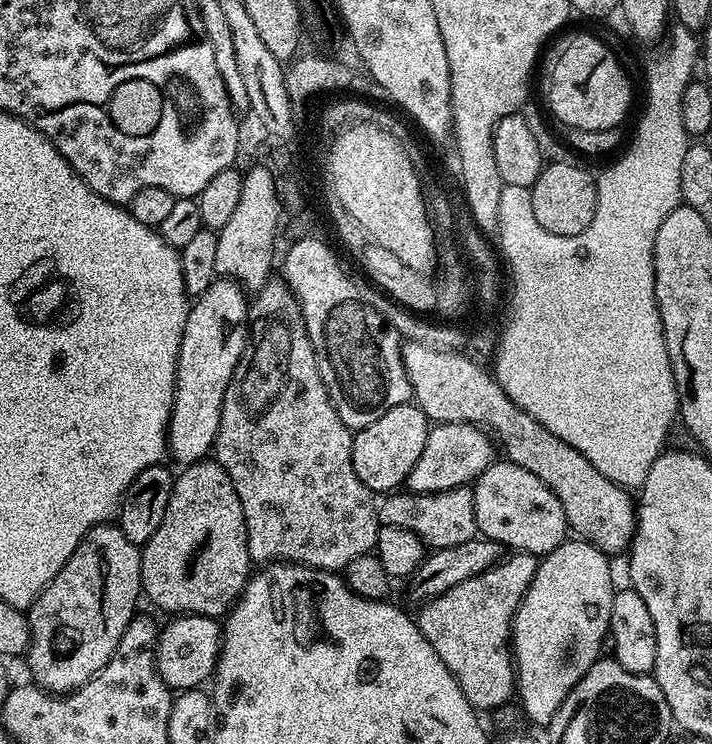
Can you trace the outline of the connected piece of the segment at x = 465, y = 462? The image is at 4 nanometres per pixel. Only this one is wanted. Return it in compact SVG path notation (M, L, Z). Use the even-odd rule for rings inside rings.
M462 422L436 424L429 427L426 446L422 446L422 455L418 462L414 462L414 470L410 470L406 481L407 491L412 494L431 494L471 485L494 463L497 456L494 441L483 428Z

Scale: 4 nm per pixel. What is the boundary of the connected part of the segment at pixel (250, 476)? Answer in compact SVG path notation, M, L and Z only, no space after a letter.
M273 278L255 293L248 310L248 342L244 346L244 353L230 378L230 386L226 386L226 398L222 402L222 418L218 426L216 443L214 445L214 459L223 466L226 474L230 474L230 482L234 482L234 490L238 494L238 502L242 502L242 514L248 531L248 553L252 555L257 565L264 566L269 562L291 562L302 564L306 568L321 568L327 572L339 573L354 558L369 555L375 549L376 535L381 522L376 517L378 507L374 493L360 481L358 474L354 474L352 461L353 429L344 425L342 418L338 418L338 410L330 402L330 394L322 382L322 374L318 370L318 360L314 354L314 346L308 337L304 315L300 309L300 301L296 293L284 283L283 279Z

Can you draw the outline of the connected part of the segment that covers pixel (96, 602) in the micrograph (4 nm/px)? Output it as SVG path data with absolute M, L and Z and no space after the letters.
M115 523L99 524L84 535L84 541L70 554L66 566L42 590L32 607L27 609L30 643L26 653L31 679L45 692L67 694L95 676L110 662L122 634L132 617L137 615L136 599L141 599L141 549Z

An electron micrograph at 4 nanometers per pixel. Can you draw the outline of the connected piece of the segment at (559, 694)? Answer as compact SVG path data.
M568 538L537 563L534 578L530 582L530 586L526 590L526 594L522 598L522 602L512 619L512 638L510 641L516 674L514 692L518 697L519 707L529 721L533 720L534 723L541 724L541 726L551 724L553 714L562 706L562 702L570 694L570 690L583 678L586 670L590 670L590 666L594 666L594 662L601 659L602 652L600 652L600 647L603 644L605 647L606 637L609 635L608 623L610 622L610 606L612 605L612 593L614 591L612 568L608 565L608 560L609 557L605 553L601 552L599 548L594 547L593 544L588 543L588 541L579 538Z

